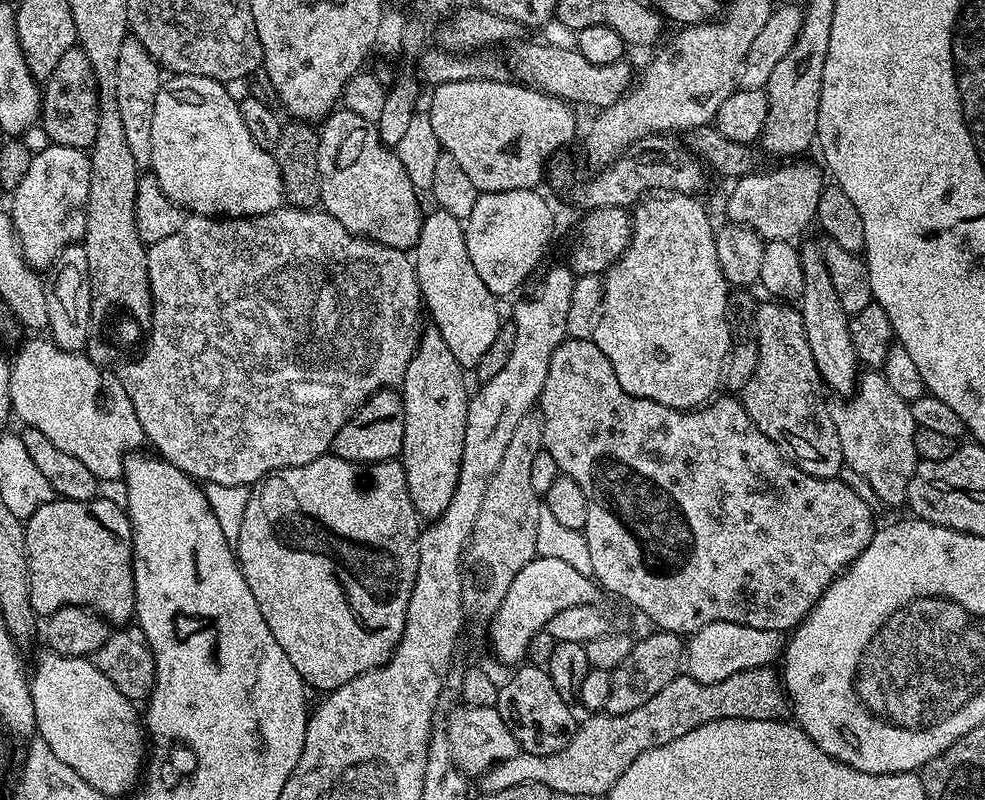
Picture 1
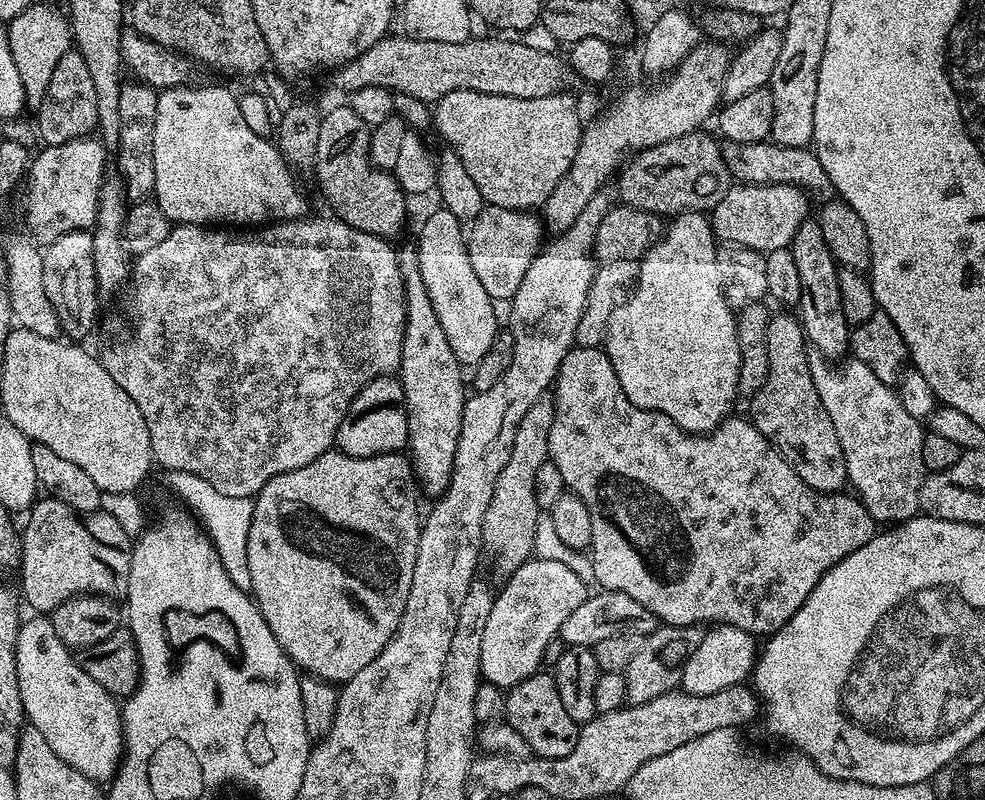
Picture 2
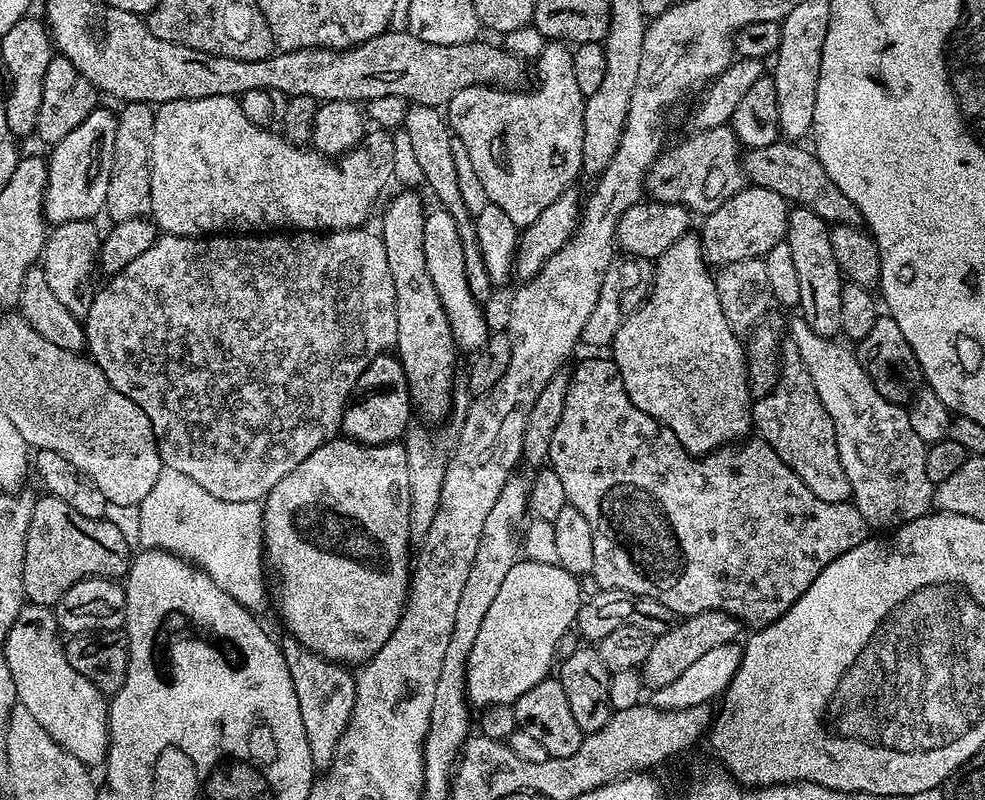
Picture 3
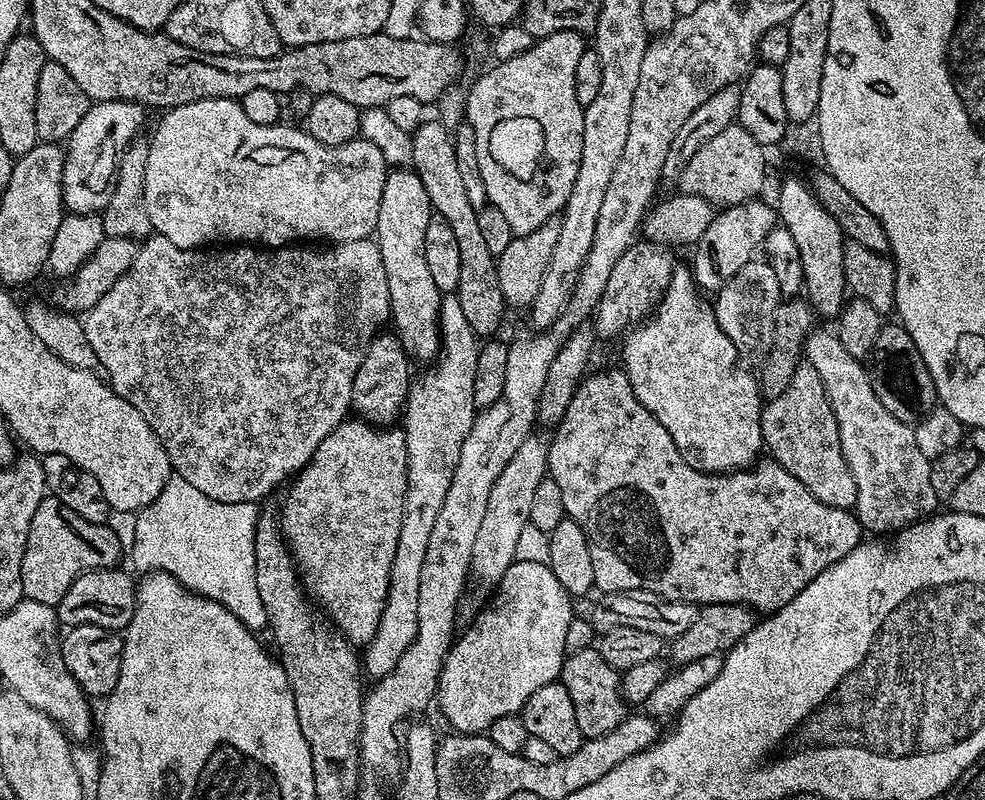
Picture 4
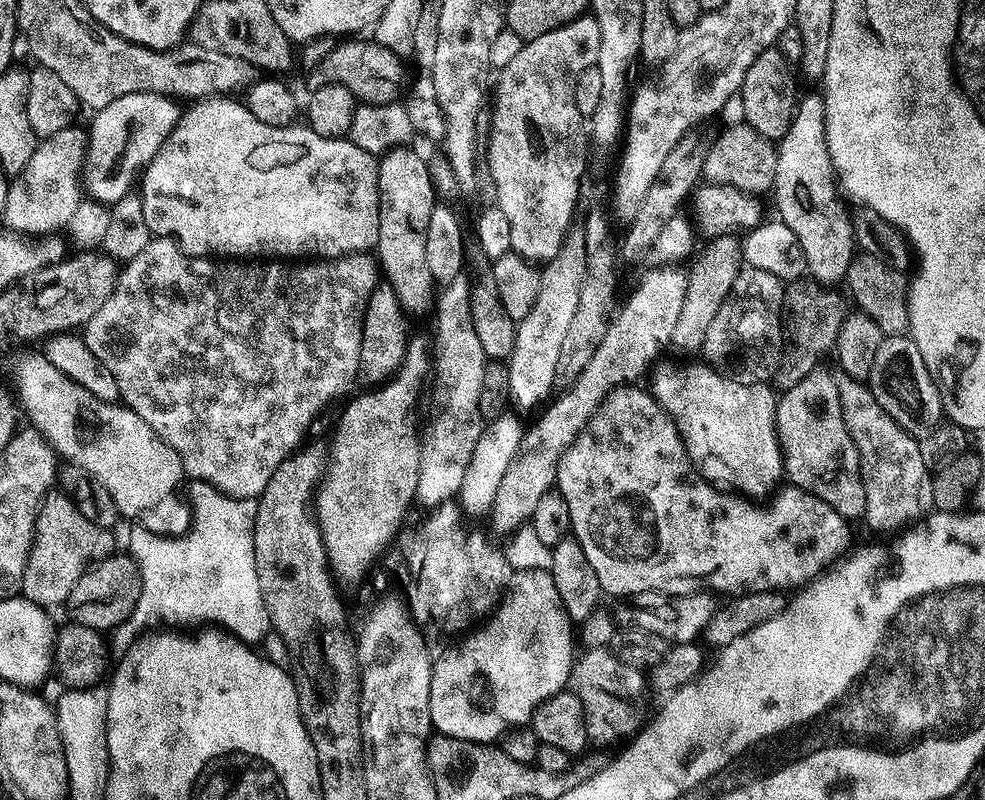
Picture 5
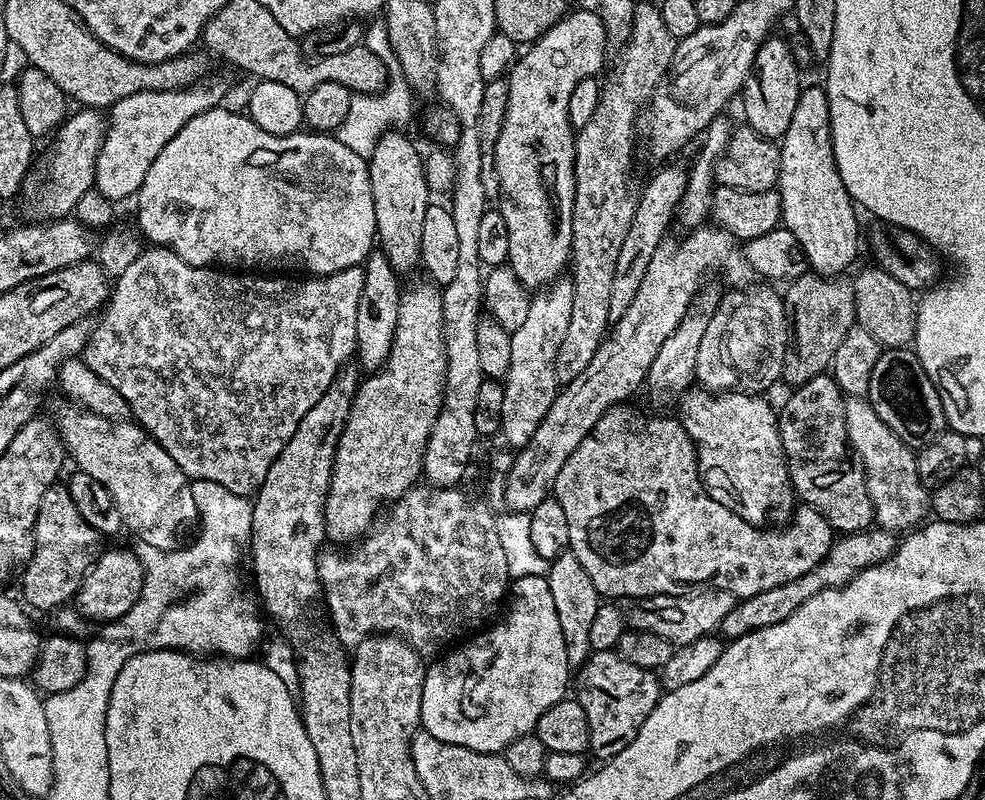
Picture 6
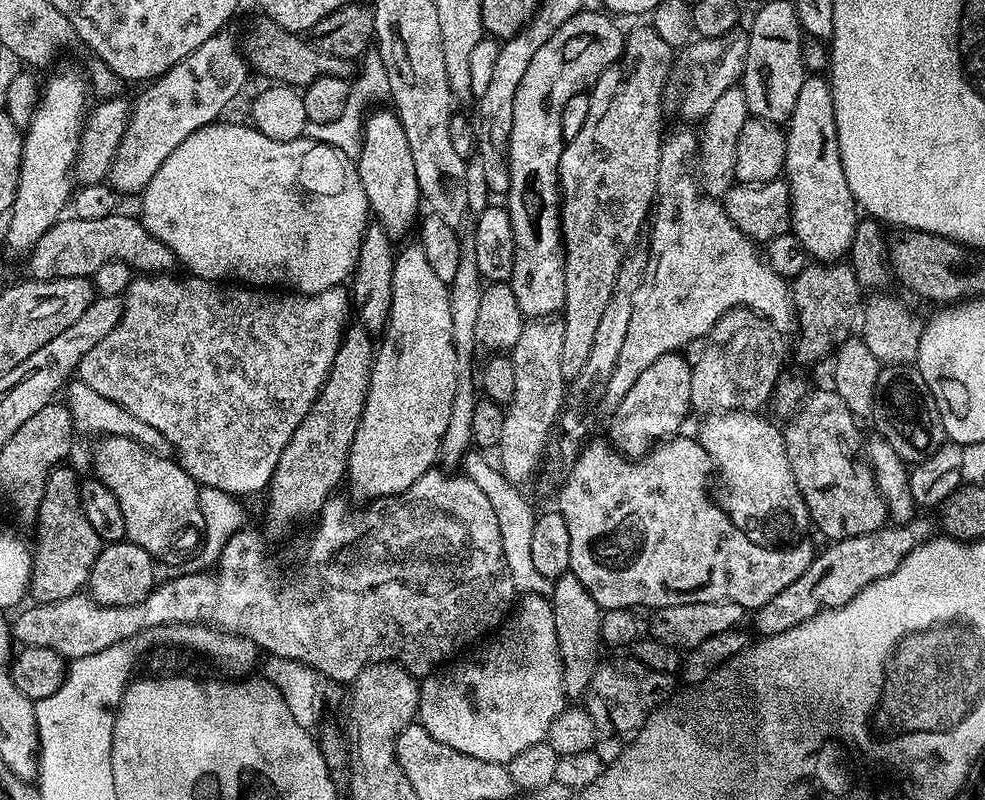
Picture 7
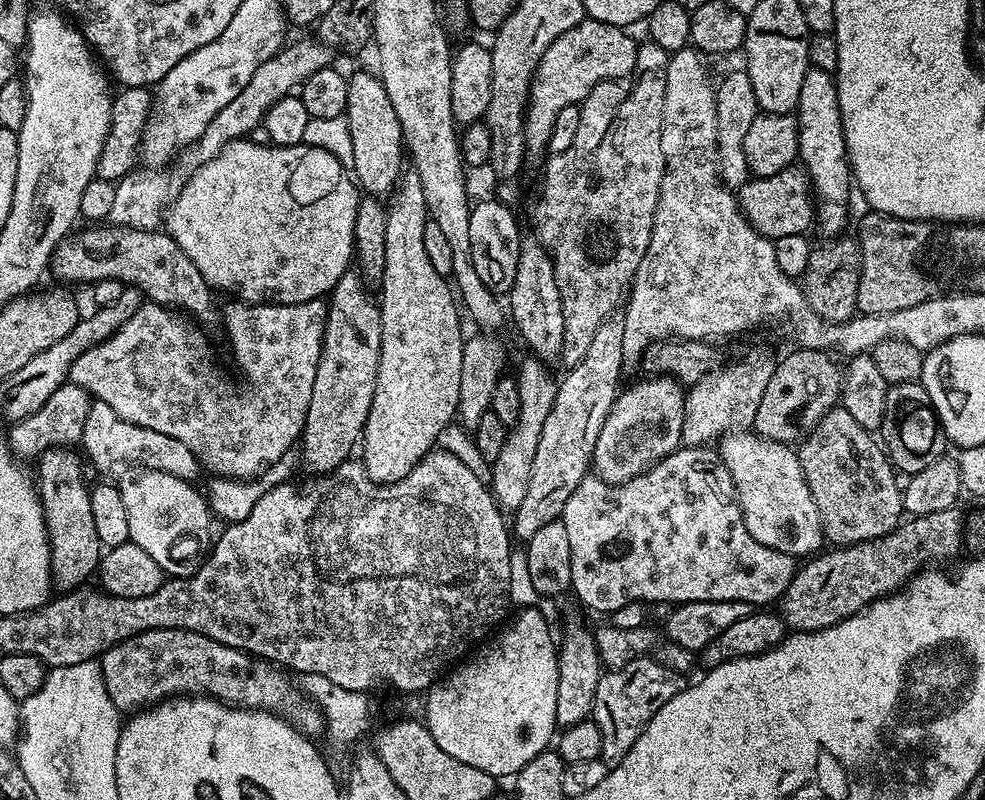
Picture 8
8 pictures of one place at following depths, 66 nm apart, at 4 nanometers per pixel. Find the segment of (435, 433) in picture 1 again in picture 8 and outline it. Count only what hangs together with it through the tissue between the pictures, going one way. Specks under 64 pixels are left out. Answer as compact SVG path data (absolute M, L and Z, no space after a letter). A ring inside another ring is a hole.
M351 73L346 115L350 126L350 142L354 145L354 166L351 169L354 179L365 193L387 197L400 183L404 160L406 164L406 149L398 114L394 114L390 94L386 94L379 75Z

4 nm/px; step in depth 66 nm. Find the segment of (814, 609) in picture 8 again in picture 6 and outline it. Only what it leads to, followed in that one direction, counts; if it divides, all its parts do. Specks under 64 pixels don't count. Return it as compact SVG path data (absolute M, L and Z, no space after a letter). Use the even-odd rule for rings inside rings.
M873 527L871 530L844 534L833 543L828 557L825 558L814 570L807 572L794 582L786 582L782 586L774 586L774 590L762 590L762 594L743 597L726 614L726 618L720 623L719 631L725 641L731 642L750 634L754 630L762 630L766 626L774 626L774 622L782 622L806 602L806 598L814 598L827 588L842 588L851 582L863 568L869 564L878 564L881 560L887 560L895 552L898 540L893 533L880 527Z

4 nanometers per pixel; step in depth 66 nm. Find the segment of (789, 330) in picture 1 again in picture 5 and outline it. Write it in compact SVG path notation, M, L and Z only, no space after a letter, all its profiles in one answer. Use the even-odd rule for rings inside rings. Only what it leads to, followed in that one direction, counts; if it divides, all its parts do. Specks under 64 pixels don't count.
M818 366L814 370L810 370L810 374L806 374L806 378L802 378L802 382L797 382L794 386L790 386L790 390L779 393L776 401L776 438L780 443L780 455L784 457L784 476L787 477L795 487L806 490L810 494L814 494L814 498L822 498L822 502L826 502L834 510L838 510L838 514L842 514L845 520L849 522L859 521L866 510L866 490L863 489L863 476L860 473L859 454L852 442L846 428L846 422L842 416L842 402L839 401L839 386L837 377L832 377L830 373L824 369L824 366Z

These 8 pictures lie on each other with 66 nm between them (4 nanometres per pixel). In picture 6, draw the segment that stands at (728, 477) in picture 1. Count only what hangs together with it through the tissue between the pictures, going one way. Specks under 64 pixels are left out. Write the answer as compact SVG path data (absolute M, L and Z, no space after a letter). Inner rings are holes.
M623 402L615 404L610 410L606 410L606 414L602 414L602 418L598 418L598 422L590 430L590 434L583 440L578 447L576 447L570 454L570 458L566 458L566 466L562 466L562 470L556 479L556 487L554 489L554 498L562 506L562 511L566 514L566 522L570 526L570 542L568 547L578 560L582 562L582 566L586 566L586 574L590 574L590 578L594 581L594 586L600 592L601 597L604 598L620 598L616 596L636 596L635 598L647 598L650 596L686 596L690 592L697 590L715 590L718 592L729 592L734 594L737 598L746 596L753 596L754 594L762 594L762 590L774 590L774 586L782 586L786 582L794 582L798 578L802 578L804 574L814 570L814 566L818 566L822 561L828 557L828 552L831 551L834 543L834 529L832 523L824 517L817 508L810 508L807 506L800 506L796 512L796 521L793 524L788 524L785 528L760 528L764 526L757 526L753 521L745 519L740 515L735 507L727 508L720 500L715 500L713 493L705 488L702 479L702 473L698 467L696 458L696 446L692 443L692 439L686 434L686 430L680 425L679 419L672 418L667 420L664 416L648 416L644 417L642 413L636 408L631 408L631 403Z

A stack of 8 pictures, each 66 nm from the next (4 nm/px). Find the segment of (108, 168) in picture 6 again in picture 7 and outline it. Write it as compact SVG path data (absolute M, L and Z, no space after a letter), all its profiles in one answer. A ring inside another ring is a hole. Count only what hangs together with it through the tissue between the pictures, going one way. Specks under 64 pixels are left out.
M221 30L211 36L198 50L180 60L169 72L157 76L136 104L131 105L128 125L122 142L112 163L110 183L117 193L140 194L145 186L158 174L158 166L194 134L207 124L215 124L221 119L224 107L244 88L250 77L250 65L243 51L236 52L236 40Z

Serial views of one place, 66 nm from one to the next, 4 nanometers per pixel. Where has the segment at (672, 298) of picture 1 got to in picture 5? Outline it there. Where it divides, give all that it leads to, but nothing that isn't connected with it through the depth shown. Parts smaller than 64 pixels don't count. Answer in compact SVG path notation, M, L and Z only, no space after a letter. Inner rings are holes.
M668 364L657 370L650 391L660 409L672 420L677 437L684 444L685 457L699 475L717 486L739 490L747 497L762 498L774 484L779 485L784 476L784 457L780 455L780 443L776 438L778 396L771 383L748 383L752 384L731 380L704 364L688 364L685 368Z

